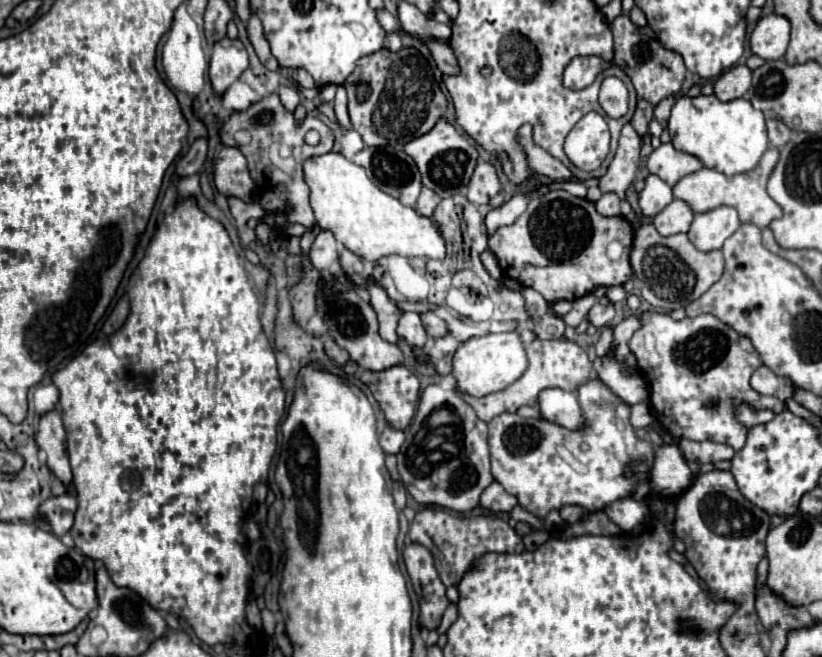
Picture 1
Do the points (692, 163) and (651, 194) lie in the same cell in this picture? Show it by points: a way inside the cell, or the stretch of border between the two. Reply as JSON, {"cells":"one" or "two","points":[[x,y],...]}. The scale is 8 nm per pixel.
{"cells":"two","points":[[650,174],[658,175],[658,177],[660,177],[662,181],[665,181],[668,185],[670,185],[670,187],[673,188]]}

